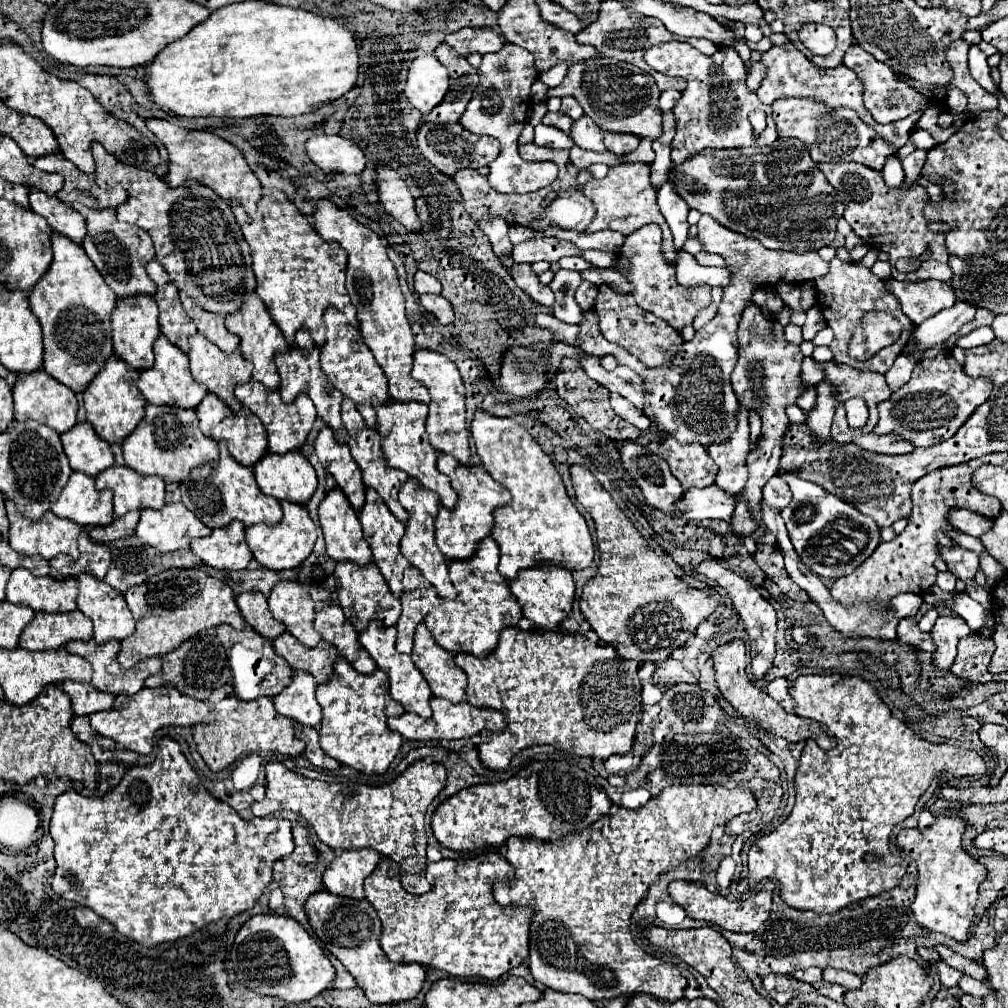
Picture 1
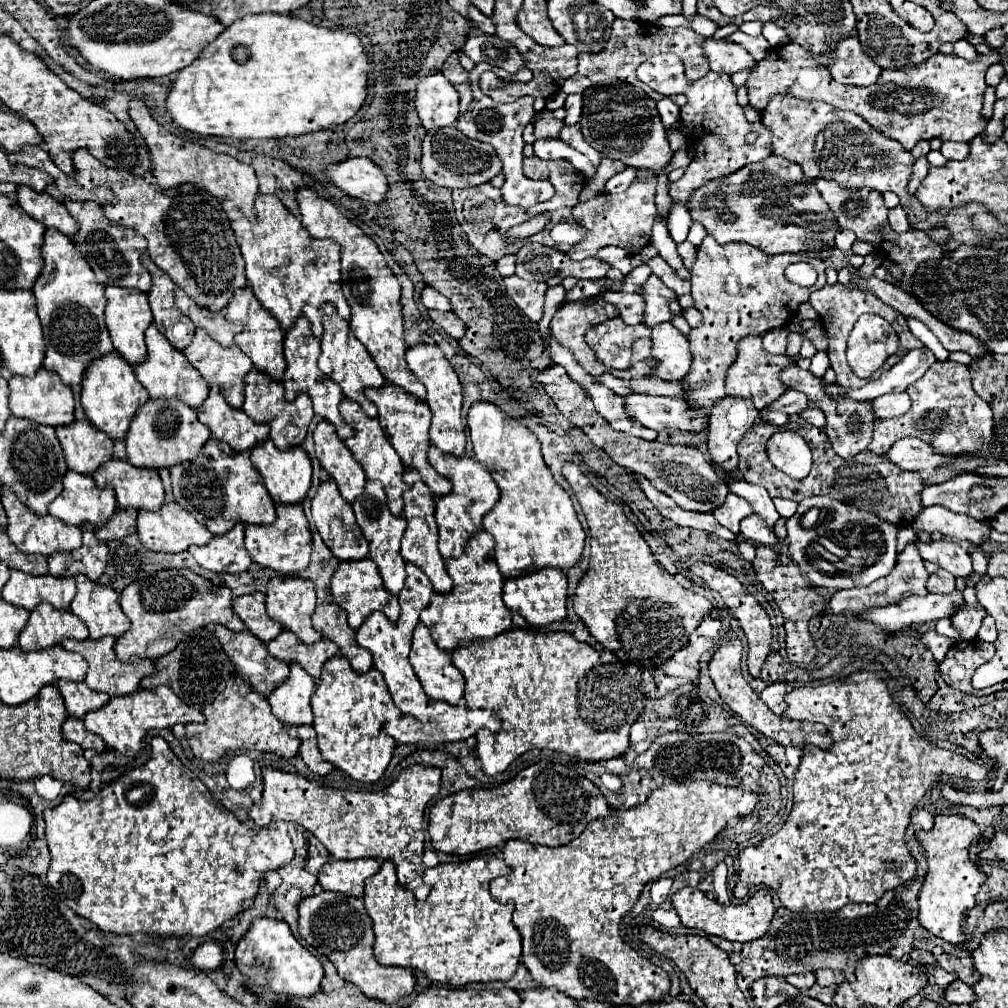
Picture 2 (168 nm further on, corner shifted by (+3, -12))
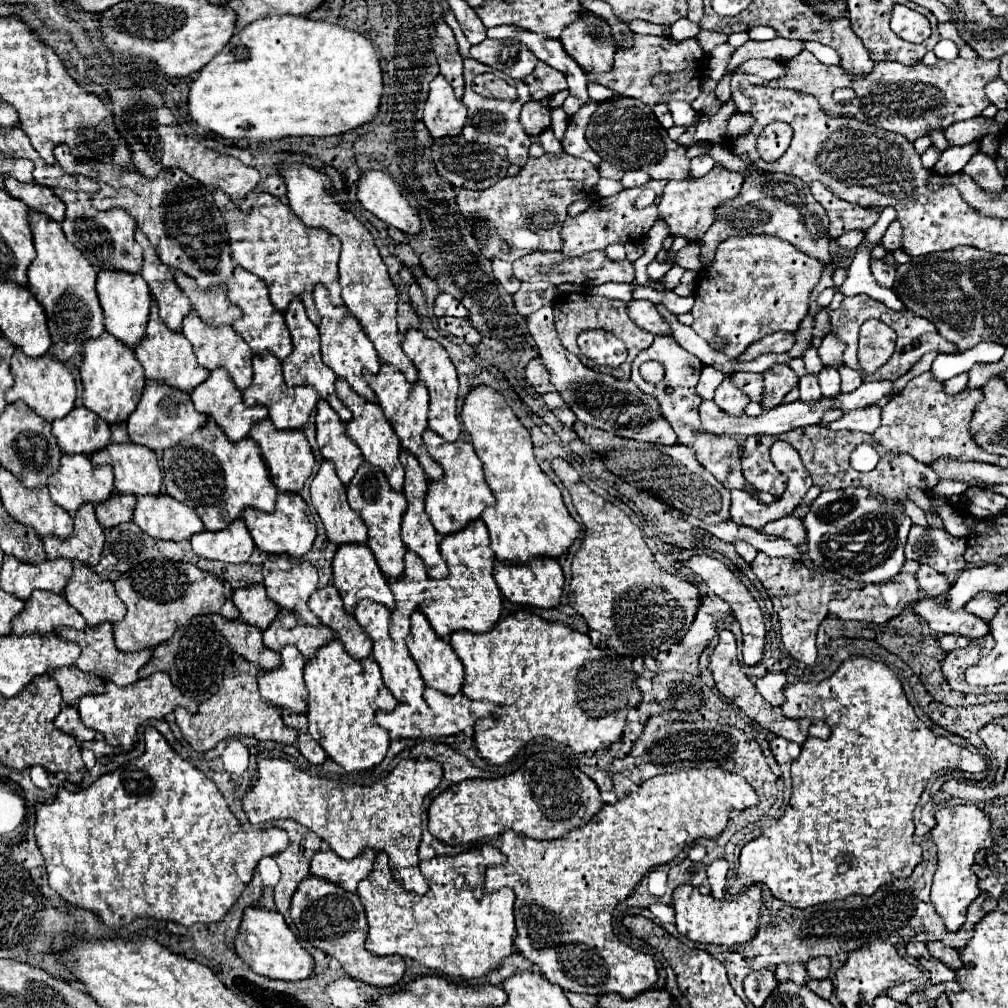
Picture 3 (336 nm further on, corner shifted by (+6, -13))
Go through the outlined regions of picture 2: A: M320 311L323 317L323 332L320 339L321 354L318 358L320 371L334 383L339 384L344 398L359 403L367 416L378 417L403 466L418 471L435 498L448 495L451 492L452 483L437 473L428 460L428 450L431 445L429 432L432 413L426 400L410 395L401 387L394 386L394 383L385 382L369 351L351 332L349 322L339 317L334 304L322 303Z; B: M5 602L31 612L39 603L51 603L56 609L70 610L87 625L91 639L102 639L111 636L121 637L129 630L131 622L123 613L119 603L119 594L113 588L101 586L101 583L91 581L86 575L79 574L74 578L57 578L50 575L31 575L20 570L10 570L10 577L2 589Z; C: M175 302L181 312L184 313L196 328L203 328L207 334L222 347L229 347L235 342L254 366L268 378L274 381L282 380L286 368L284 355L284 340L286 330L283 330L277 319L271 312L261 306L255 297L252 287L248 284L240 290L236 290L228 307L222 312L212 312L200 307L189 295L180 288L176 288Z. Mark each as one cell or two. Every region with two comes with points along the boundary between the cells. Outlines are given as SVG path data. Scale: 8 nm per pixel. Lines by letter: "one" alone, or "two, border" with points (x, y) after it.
A: two, border (385, 382), (379, 387), (368, 387), (363, 392), (376, 407), (378, 416)
B: two, border (75, 577), (75, 594), (69, 603), (70, 609)
C: two, border (223, 311), (227, 319), (238, 321), (241, 324), (241, 329), (233, 338), (234, 341)

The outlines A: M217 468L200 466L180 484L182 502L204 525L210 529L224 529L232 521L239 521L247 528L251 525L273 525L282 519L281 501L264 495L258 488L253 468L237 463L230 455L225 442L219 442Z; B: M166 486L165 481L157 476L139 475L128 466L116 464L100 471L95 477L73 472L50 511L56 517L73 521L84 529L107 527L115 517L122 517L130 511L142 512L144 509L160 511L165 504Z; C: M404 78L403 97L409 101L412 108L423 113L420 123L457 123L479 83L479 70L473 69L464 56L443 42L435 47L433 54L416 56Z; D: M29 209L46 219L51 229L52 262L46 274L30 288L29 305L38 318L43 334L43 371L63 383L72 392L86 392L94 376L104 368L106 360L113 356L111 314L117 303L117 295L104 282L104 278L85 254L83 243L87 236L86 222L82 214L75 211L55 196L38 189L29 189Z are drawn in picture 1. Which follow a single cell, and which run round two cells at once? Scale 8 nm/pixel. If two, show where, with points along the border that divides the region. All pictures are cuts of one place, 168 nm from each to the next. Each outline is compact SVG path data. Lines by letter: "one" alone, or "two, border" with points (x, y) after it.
A: one
B: two, border (95, 477), (94, 485), (98, 489), (108, 489), (112, 493), (112, 511), (115, 516)
C: two, border (433, 53), (433, 56), (448, 72), (448, 85), (442, 99), (431, 111), (423, 115)
D: two, border (51, 232), (63, 234), (80, 244)

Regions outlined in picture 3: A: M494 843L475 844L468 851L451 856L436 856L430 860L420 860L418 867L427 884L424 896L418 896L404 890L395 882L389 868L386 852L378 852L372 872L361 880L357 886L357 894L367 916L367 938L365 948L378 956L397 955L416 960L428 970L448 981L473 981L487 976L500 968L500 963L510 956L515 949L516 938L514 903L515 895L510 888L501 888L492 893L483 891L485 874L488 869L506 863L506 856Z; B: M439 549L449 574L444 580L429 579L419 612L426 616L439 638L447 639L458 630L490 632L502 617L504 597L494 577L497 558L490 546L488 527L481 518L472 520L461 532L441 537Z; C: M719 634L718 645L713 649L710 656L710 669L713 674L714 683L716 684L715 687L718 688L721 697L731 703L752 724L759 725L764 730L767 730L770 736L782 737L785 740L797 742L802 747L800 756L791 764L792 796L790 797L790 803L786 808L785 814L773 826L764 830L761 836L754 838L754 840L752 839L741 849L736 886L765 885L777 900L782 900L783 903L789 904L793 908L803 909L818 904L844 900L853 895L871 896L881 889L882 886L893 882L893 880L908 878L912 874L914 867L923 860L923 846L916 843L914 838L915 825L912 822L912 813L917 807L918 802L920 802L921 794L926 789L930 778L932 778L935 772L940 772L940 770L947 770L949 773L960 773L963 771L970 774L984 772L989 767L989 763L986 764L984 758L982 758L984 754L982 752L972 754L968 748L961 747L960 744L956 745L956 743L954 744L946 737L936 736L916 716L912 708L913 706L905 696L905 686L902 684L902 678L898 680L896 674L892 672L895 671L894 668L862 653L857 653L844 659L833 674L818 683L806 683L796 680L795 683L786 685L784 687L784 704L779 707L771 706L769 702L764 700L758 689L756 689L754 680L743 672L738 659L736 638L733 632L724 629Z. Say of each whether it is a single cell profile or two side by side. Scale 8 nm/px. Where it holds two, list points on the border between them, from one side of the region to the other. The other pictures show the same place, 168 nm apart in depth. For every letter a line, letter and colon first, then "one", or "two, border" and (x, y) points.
A: one
B: one
C: two, border (779, 707), (790, 718), (822, 718), (830, 728), (825, 739), (810, 736), (801, 745)

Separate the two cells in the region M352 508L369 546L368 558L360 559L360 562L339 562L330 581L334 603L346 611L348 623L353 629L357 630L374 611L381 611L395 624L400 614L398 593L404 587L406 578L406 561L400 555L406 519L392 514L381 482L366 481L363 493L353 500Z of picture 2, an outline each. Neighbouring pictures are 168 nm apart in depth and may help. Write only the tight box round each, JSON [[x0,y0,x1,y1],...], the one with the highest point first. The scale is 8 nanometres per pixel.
[[352,482,406,596],[330,558,399,630]]

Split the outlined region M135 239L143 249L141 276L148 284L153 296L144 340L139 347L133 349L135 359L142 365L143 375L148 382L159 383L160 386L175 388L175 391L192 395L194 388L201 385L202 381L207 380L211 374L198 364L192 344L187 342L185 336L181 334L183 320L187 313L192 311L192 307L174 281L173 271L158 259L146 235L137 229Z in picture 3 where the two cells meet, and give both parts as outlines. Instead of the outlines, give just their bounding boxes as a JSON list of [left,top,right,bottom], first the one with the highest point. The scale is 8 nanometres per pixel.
[[135,229,192,333],[133,303,211,395]]

